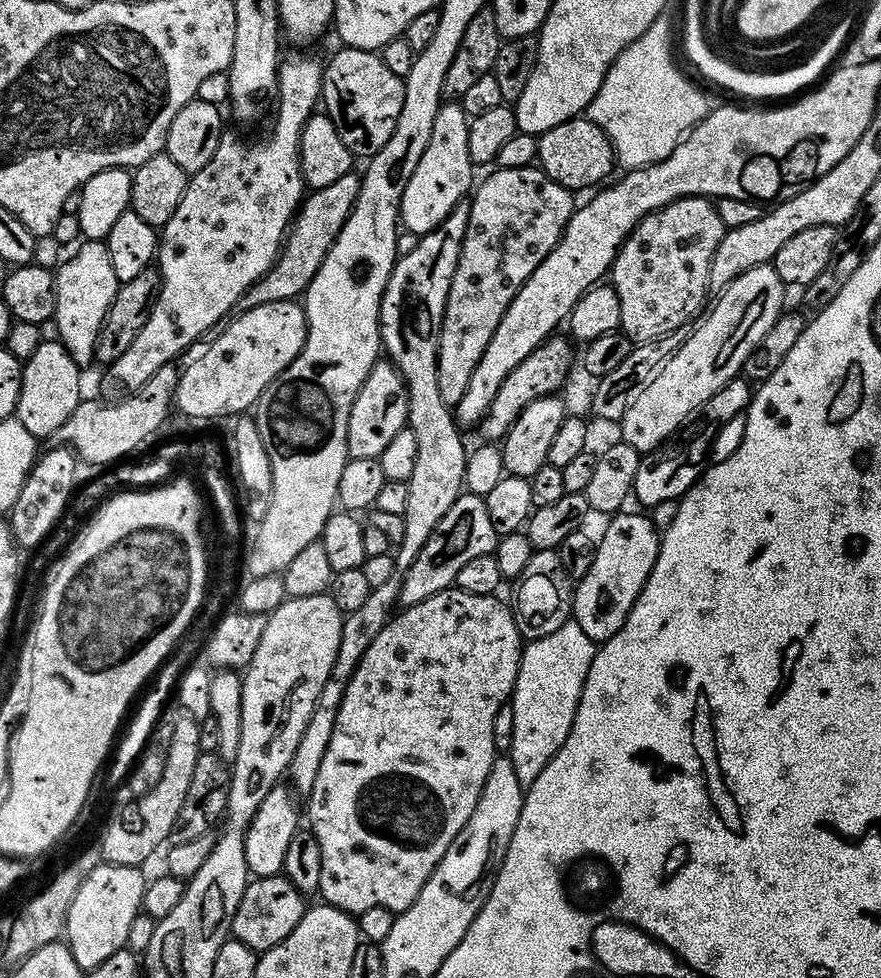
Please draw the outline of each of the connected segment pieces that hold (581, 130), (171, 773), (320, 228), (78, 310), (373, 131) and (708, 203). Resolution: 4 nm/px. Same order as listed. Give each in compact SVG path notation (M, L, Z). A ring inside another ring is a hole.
M583 115L558 122L558 126L541 132L536 141L536 160L548 177L569 190L595 189L603 185L609 179L607 176L611 174L612 167L616 168L618 164L611 138Z
M193 716L188 720L180 720L180 732L176 732L176 740L172 740L172 756L168 756L168 772L164 772L160 788L156 788L148 800L140 800L136 808L128 808L128 812L124 812L116 824L103 825L104 837L98 840L103 863L131 868L143 865L143 860L150 859L156 847L171 837L174 818L178 818L178 810L182 810L182 798L186 798L190 774L194 774L194 762L200 754L198 721Z
M355 171L342 174L342 178L338 178L338 182L330 182L330 186L311 189L300 201L300 206L292 217L280 254L272 263L271 270L258 278L258 282L254 282L254 286L250 286L246 294L242 294L242 298L238 298L236 308L245 312L254 306L266 306L266 302L296 300L303 294L310 286L314 274L318 274L322 258L330 254L330 246L334 246L334 238L338 238L338 230L342 230L358 198L359 189L360 176Z
M84 240L76 250L77 252L65 264L60 269L55 269L54 272L56 277L56 315L54 325L56 324L57 332L55 332L55 335L60 343L66 346L66 350L74 358L74 362L81 366L87 366L88 363L90 365L93 363L96 355L96 343L100 337L100 328L104 325L108 308L116 297L118 281L114 278L114 266L110 266L110 250L105 241Z
M337 47L337 52L323 65L322 108L346 142L353 157L371 158L394 134L398 114L402 114L404 81L395 67L382 62L375 51L367 48Z
M682 196L638 222L638 226L626 237L620 251L616 253L616 261L610 269L610 283L616 291L620 307L619 331L629 336L633 345L661 340L672 332L681 331L687 320L695 321L701 315L704 296L709 295L710 262L725 231L715 203L706 196Z

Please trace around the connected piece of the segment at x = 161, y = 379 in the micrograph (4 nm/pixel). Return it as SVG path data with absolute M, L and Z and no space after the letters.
M173 362L158 366L154 374L137 392L125 395L125 400L116 400L113 404L103 404L100 400L81 399L80 405L66 418L66 422L56 432L55 439L76 453L81 461L88 464L112 466L131 457L135 448L140 448L160 427L164 419L174 408L176 391L182 371L181 365Z

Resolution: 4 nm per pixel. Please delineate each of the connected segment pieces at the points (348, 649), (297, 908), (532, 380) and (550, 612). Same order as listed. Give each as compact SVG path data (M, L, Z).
M461 202L458 206L454 206L454 210L450 210L448 217L437 228L423 233L417 239L420 241L405 256L403 253L397 259L386 282L386 290L382 294L380 303L382 352L400 371L408 391L406 426L414 430L414 438L418 442L418 459L414 461L414 474L410 474L407 481L410 494L406 497L406 510L403 515L406 531L402 536L402 542L394 548L396 562L394 574L390 574L390 578L386 578L382 586L372 590L370 598L366 598L366 603L361 608L343 617L342 630L338 638L338 654L334 654L334 666L330 666L330 678L326 678L314 702L314 710L310 710L310 722L306 722L306 730L302 730L302 738L298 738L298 746L294 749L294 758L288 764L287 779L292 779L291 787L301 794L311 792L314 782L318 779L318 769L322 767L326 746L330 746L330 737L334 734L334 722L338 722L338 706L342 706L346 686L350 686L350 678L354 678L354 670L358 670L358 662L362 662L362 654L370 650L370 642L374 642L374 638L382 634L382 630L392 619L400 599L404 572L410 570L410 566L414 566L414 558L418 558L422 546L426 546L438 522L446 518L446 510L454 506L454 502L466 488L464 471L468 465L469 453L464 452L464 440L460 437L462 429L456 423L453 409L446 402L442 402L442 393L438 390L438 346L446 302L450 294L450 282L458 266L469 220L470 203Z
M283 874L270 877L257 876L249 879L246 890L242 894L242 902L238 902L238 910L234 910L231 939L250 946L250 950L254 950L258 954L278 946L278 942L282 942L282 938L286 938L286 934L290 934L290 930L294 930L294 926L298 926L298 922L302 922L302 914L306 907L304 900L306 900L305 893L298 891L294 882L290 882Z
M560 334L553 335L538 345L530 354L530 358L518 362L518 366L514 366L514 370L510 370L506 382L502 382L502 386L498 386L498 394L494 394L494 402L490 402L490 408L486 410L486 414L479 422L478 432L484 435L485 441L503 441L510 426L514 426L518 414L522 414L522 410L526 406L530 406L530 402L534 402L534 398L551 396L561 391L560 387L563 386L564 379L567 378L568 371L572 368L571 346L573 347L573 345L567 339L565 340L560 337Z
M557 549L533 551L530 562L526 562L526 570L515 577L512 588L510 607L512 617L518 626L521 637L525 641L546 638L546 634L554 634L558 626L562 626L572 616L572 597L574 582L562 570L562 558Z

